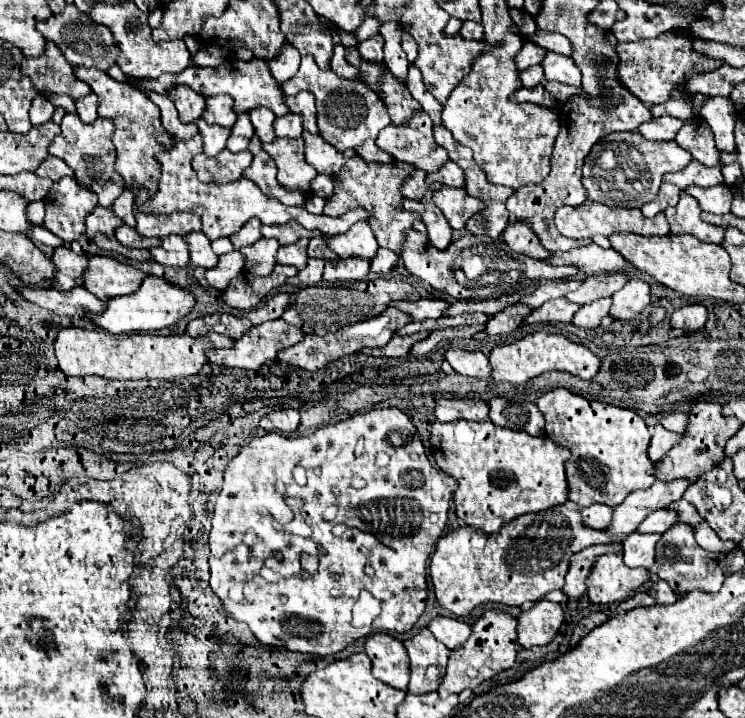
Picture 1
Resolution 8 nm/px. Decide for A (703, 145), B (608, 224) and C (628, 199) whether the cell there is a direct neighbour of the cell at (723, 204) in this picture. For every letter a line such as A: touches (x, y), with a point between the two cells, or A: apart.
A: apart
B: apart
C: apart

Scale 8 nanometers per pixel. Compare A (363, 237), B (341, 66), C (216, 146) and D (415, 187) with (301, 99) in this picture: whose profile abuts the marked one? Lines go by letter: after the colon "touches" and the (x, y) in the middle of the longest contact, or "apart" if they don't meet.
A: apart
B: apart
C: apart
D: apart

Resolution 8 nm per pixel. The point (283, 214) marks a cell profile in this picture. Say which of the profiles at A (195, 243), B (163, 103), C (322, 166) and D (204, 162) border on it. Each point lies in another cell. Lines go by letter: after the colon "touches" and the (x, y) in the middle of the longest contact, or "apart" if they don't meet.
A: touches (206, 235)
B: touches (185, 137)
C: apart
D: touches (208, 182)

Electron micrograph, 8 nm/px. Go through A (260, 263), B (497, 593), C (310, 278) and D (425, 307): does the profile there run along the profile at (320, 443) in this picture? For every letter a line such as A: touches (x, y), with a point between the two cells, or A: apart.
A: apart
B: touches (434, 551)
C: apart
D: apart

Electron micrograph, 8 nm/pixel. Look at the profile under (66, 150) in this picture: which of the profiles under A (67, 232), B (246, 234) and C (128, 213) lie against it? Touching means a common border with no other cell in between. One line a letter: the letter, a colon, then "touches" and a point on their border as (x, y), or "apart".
A: touches (87, 187)
B: apart
C: touches (118, 196)

